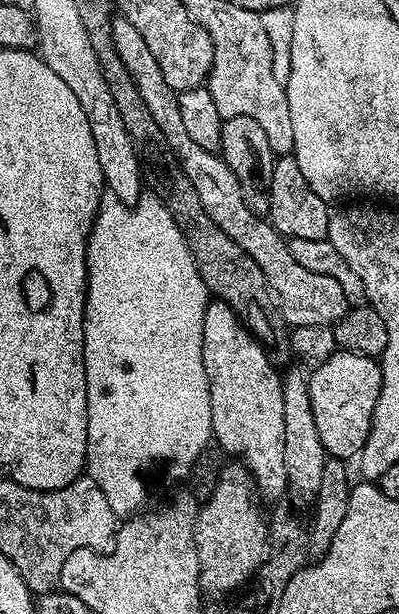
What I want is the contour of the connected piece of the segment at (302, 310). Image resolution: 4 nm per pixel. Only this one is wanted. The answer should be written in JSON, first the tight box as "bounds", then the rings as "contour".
{"bounds":[111,16,351,327],"contour":[[[120,16],[113,20],[113,37],[111,47],[117,53],[123,69],[129,73],[132,89],[139,96],[143,96],[143,104],[147,104],[147,112],[155,119],[155,125],[159,132],[163,132],[165,146],[177,158],[177,163],[187,172],[187,180],[195,184],[195,192],[199,192],[199,201],[203,208],[207,208],[207,216],[263,268],[263,276],[267,276],[267,284],[273,290],[273,297],[281,305],[281,311],[285,313],[285,321],[290,327],[303,324],[319,324],[320,326],[332,326],[344,316],[351,304],[343,292],[343,288],[331,276],[319,276],[319,272],[307,272],[291,256],[289,243],[273,223],[266,220],[260,214],[253,214],[251,208],[247,208],[247,200],[243,200],[243,192],[235,172],[225,163],[220,153],[203,148],[195,144],[195,139],[187,133],[187,127],[183,125],[183,115],[179,113],[178,91],[163,80],[163,68],[159,68],[159,60],[147,48],[143,36],[131,25],[131,20]]]}

